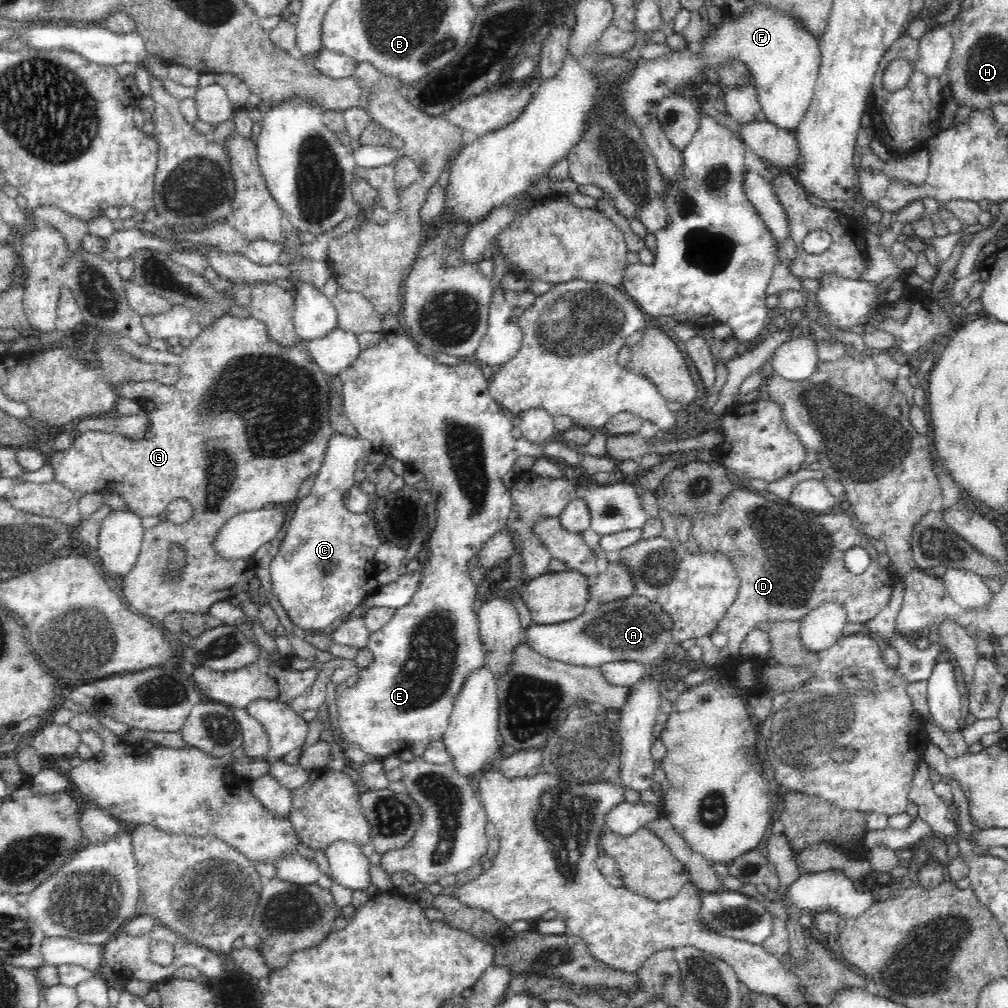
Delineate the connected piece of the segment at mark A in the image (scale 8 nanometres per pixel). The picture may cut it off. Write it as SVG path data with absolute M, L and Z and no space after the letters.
M632 595L628 598L612 599L594 611L584 612L576 618L554 625L530 625L523 631L526 644L538 654L573 664L597 668L606 662L621 660L641 662L650 665L669 655L676 647L672 638L674 619L662 606L650 599Z

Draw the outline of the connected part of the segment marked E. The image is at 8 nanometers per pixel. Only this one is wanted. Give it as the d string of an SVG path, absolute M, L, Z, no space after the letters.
M403 330L385 334L374 348L362 350L357 359L341 376L345 415L355 426L359 438L371 443L373 453L394 456L404 462L407 471L422 472L428 492L438 494L437 501L431 506L434 530L428 538L430 560L422 584L406 606L395 609L390 622L371 633L367 647L373 654L372 664L358 669L356 684L344 689L337 697L337 719L345 738L358 744L366 754L385 759L413 744L442 741L457 694L470 674L486 666L479 622L472 608L476 598L475 586L463 564L486 539L508 523L512 499L509 489L502 483L504 474L512 470L519 456L543 457L543 451L549 445L571 449L580 455L604 457L608 438L596 432L587 445L579 446L566 441L563 433L554 431L542 446L531 445L526 438L515 440L511 436L513 415L494 400L489 391L490 379L484 376L476 361L469 359L458 366L444 366L435 357L420 353Z

